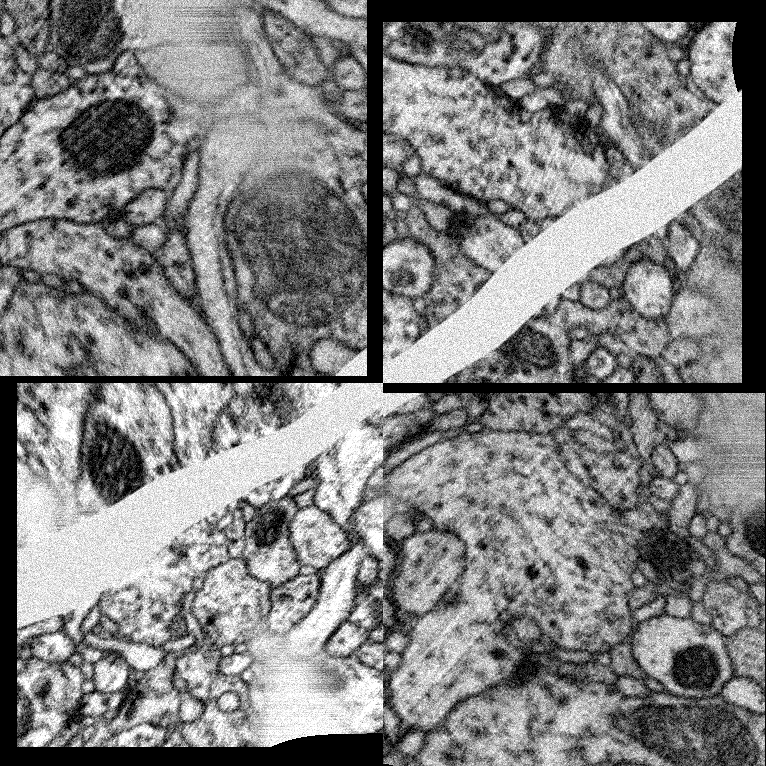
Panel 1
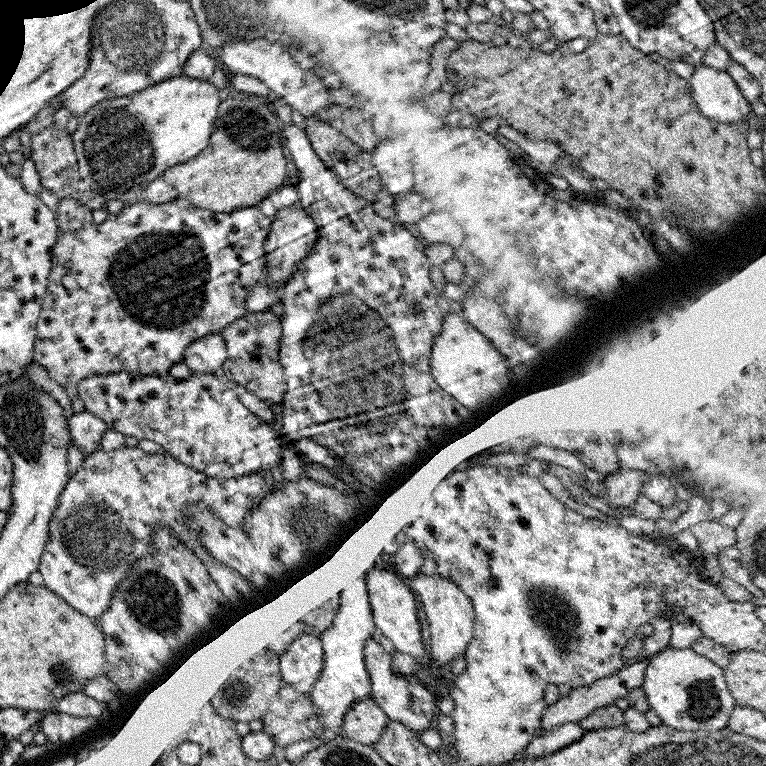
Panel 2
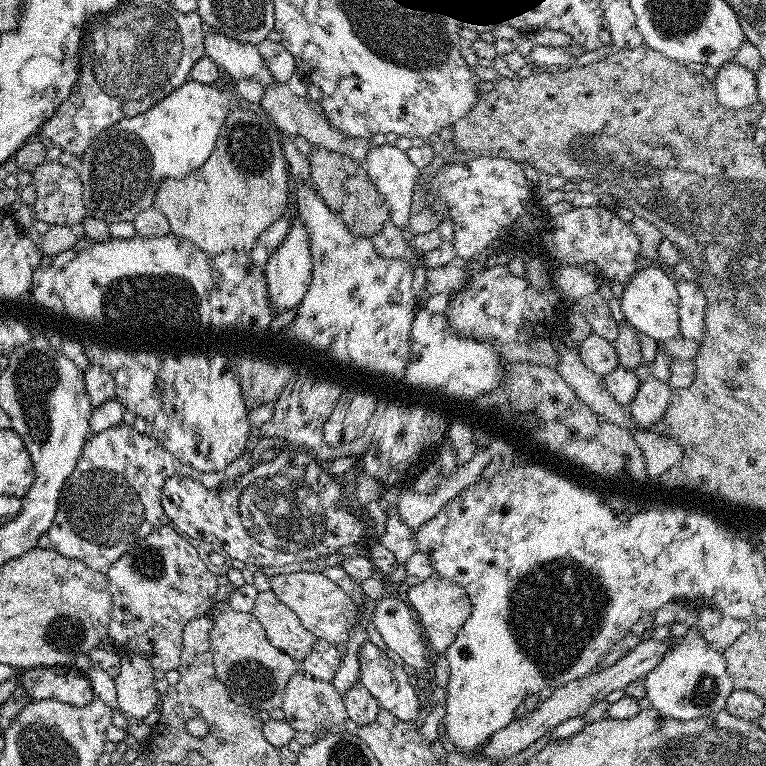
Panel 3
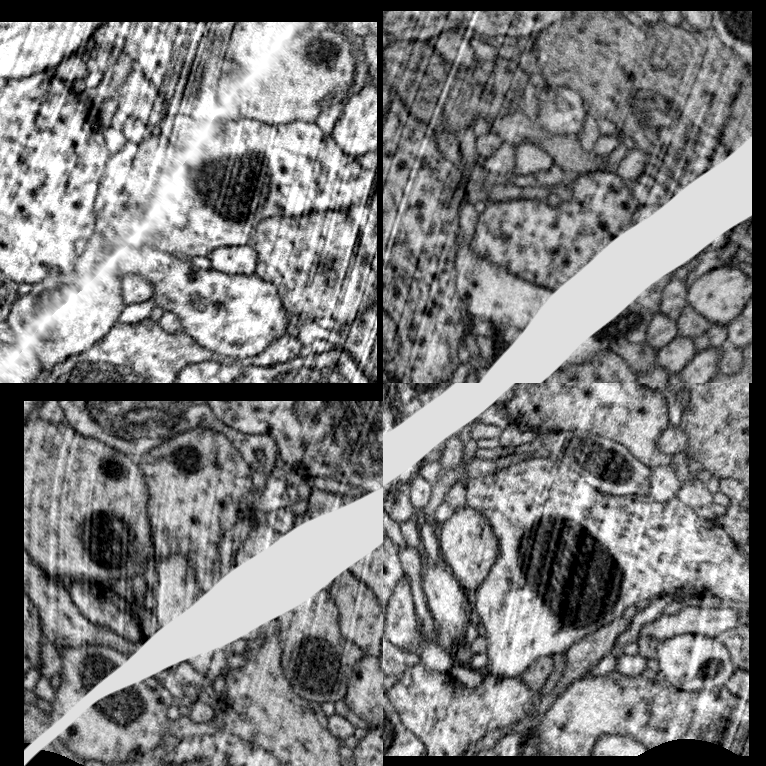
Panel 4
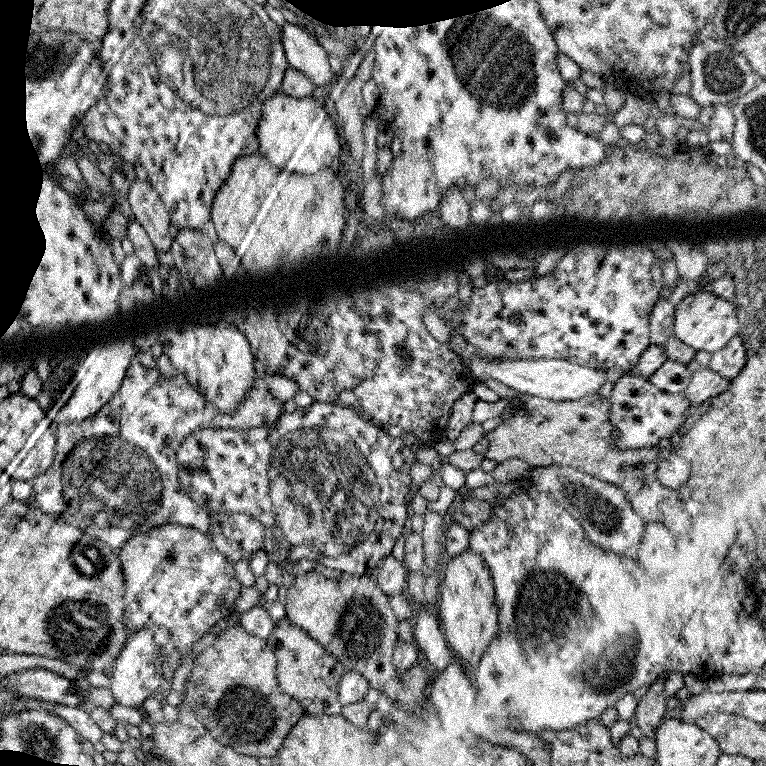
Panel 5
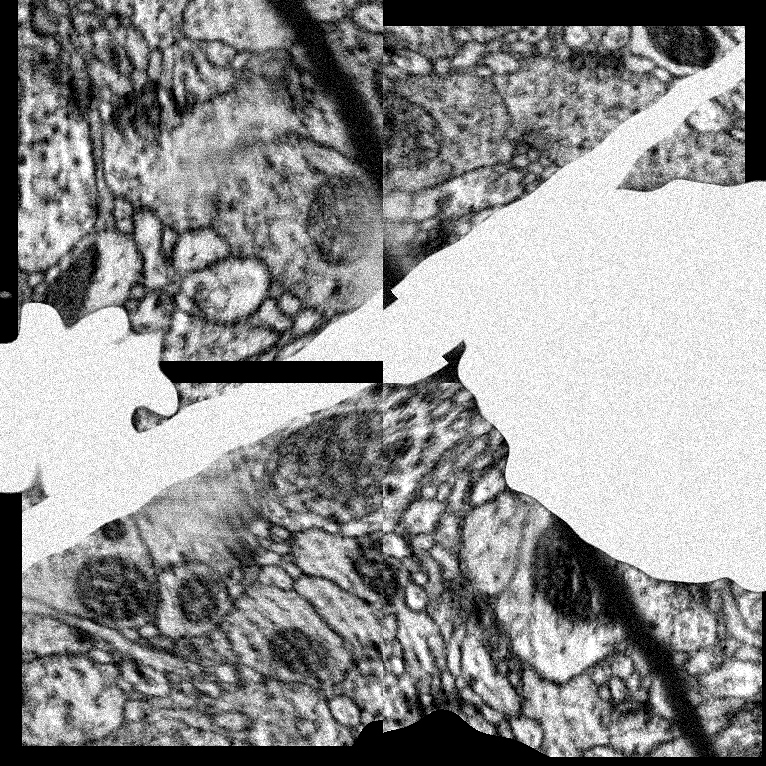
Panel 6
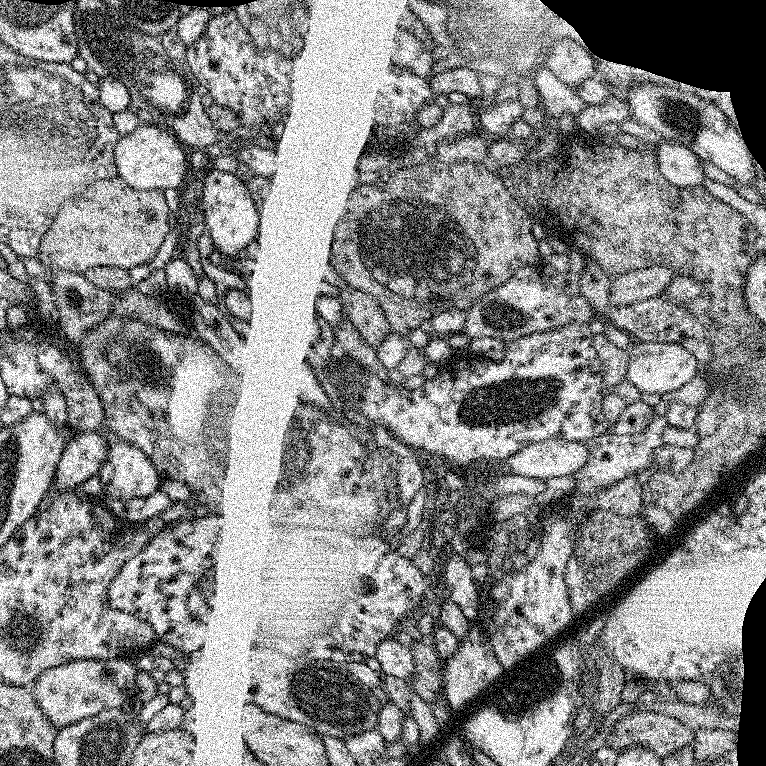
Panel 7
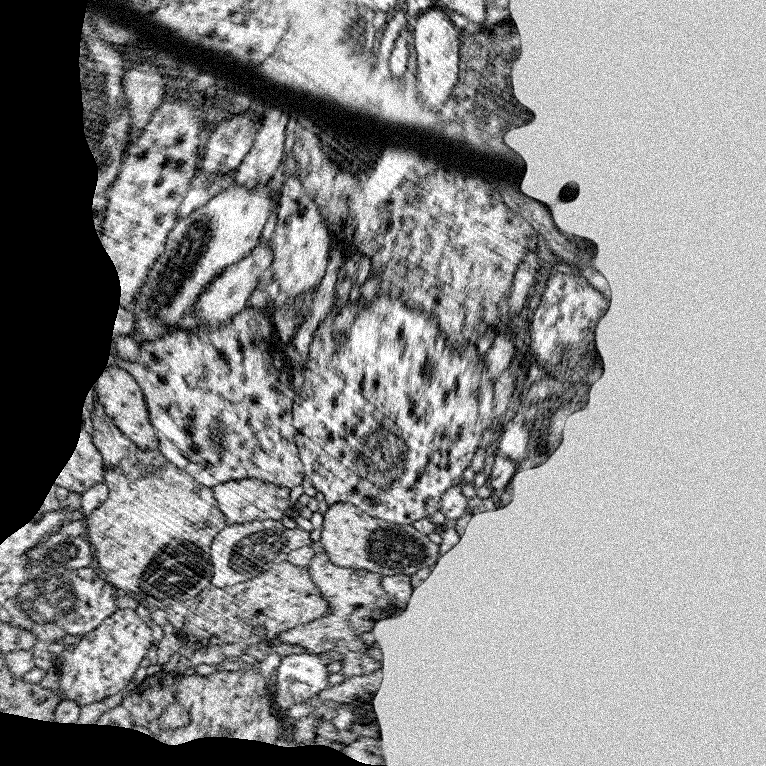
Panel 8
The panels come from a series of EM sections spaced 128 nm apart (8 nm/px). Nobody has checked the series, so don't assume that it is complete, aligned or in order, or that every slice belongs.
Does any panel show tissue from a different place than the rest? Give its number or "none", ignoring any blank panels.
none

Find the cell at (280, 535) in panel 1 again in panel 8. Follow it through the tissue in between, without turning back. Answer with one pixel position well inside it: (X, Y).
(352, 589)

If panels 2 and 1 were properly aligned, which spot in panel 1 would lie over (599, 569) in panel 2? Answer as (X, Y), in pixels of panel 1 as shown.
(605, 533)

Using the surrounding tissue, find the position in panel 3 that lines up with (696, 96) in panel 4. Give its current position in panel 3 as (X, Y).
(642, 116)

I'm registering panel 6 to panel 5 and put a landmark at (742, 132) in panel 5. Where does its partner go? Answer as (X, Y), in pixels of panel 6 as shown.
(631, 33)

